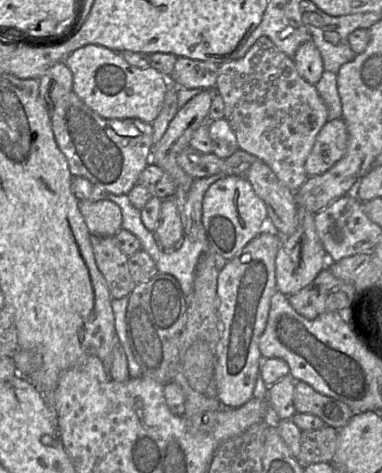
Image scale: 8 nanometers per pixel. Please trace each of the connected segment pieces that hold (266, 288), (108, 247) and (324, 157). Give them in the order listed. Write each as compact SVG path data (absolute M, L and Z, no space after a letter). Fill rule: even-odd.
M268 225L239 254L227 261L219 273L220 339L215 346L215 381L221 407L240 407L253 397L261 371L259 338L267 324L271 297L277 291L275 262L283 238Z
M91 234L90 240L97 266L107 282L113 299L130 295L137 283L133 280L128 265L128 255L119 247L115 236Z
M343 118L329 120L319 132L306 159L308 175L322 174L343 158L347 150L348 131Z

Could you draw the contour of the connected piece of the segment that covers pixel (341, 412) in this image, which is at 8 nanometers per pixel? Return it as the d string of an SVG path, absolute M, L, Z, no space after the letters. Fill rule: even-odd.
M296 379L294 406L296 412L318 416L326 425L337 430L346 426L354 416L353 410L346 403L323 395L308 383Z

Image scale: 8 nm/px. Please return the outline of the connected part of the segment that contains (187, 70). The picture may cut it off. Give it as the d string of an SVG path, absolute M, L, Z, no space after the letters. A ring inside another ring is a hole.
M178 57L170 82L187 89L215 89L219 67L214 62Z

